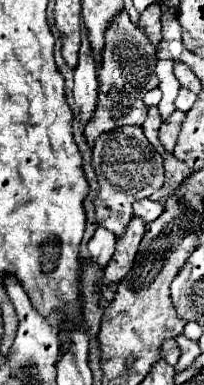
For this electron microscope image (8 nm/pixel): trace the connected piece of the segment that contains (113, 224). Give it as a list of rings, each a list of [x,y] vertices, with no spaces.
[[[134,125],[102,133],[92,149],[92,167],[98,175],[98,195],[94,199],[96,221],[116,235],[124,233],[128,221],[134,217],[132,203],[150,197],[164,183],[162,155],[148,143],[142,127]]]

